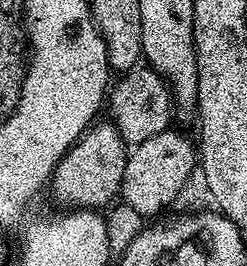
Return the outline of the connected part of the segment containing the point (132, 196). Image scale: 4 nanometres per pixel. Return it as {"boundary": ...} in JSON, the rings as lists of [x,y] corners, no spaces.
{"boundary":[[[168,130],[161,134],[153,134],[153,138],[145,138],[145,142],[134,145],[130,149],[123,175],[121,189],[122,203],[128,204],[144,218],[163,212],[183,192],[191,171],[197,168],[197,148],[187,136],[176,130]]]}

